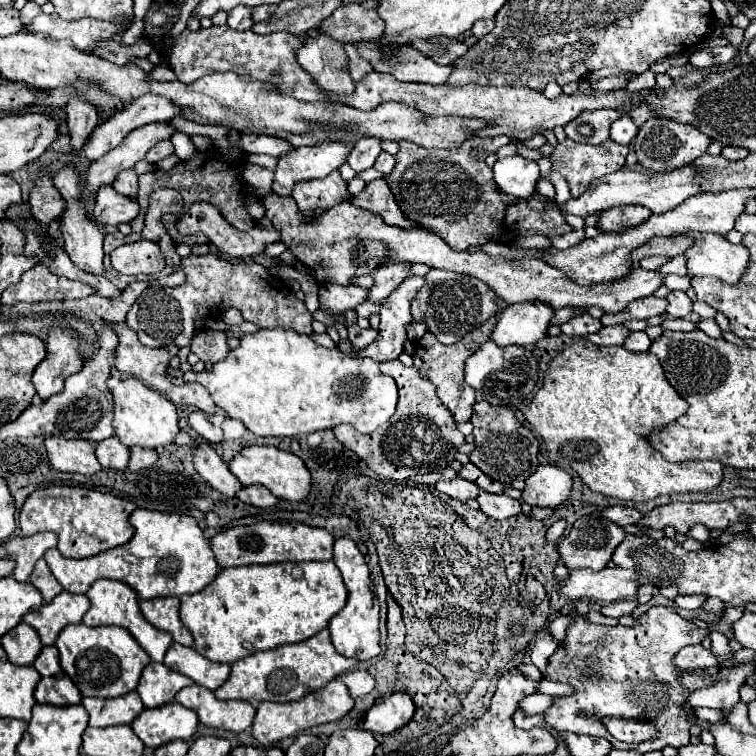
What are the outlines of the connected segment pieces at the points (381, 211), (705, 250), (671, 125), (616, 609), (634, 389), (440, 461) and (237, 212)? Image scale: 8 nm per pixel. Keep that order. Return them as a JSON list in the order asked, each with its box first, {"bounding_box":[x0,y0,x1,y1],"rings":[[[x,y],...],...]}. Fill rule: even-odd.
[{"bounding_box":[351,178,417,228],"rings":[[[383,178],[369,182],[357,196],[351,198],[351,204],[379,214],[387,224],[395,224],[395,226],[403,226],[403,228],[417,226],[415,222],[403,218],[403,212],[399,210],[397,202],[395,202],[395,198]]]},{"bounding_box":[683,232,749,284],"rings":[[[683,232],[683,236],[693,238],[693,246],[683,252],[687,256],[689,276],[715,276],[727,284],[739,282],[749,262],[749,250],[745,246],[731,244],[719,234]]]},{"bounding_box":[637,118,711,170],"rings":[[[649,118],[645,122],[643,128],[639,128],[637,132],[637,160],[649,168],[649,170],[665,170],[665,168],[679,168],[685,166],[689,162],[693,162],[695,158],[707,154],[707,148],[711,144],[711,138],[703,132],[699,132],[695,126],[691,124],[681,124],[675,122],[671,118]]]},{"bounding_box":[601,600,639,618],"rings":[[[625,600],[625,602],[613,602],[613,604],[607,604],[601,608],[601,612],[605,616],[613,616],[613,618],[621,618],[625,614],[631,614],[635,608],[639,606],[637,600]]]},{"bounding_box":[525,338,723,502],"rings":[[[579,338],[553,358],[525,418],[543,436],[555,466],[575,472],[593,492],[647,502],[663,494],[707,492],[723,480],[723,464],[717,460],[673,464],[649,446],[651,432],[685,412],[687,402],[667,382],[655,354],[635,354],[623,346],[601,348]]]},{"bounding_box":[335,360,465,480],"rings":[[[391,360],[381,364],[381,372],[395,378],[399,386],[399,404],[395,416],[387,424],[379,426],[373,434],[359,434],[347,424],[335,426],[335,438],[353,450],[361,460],[365,460],[373,472],[389,480],[405,480],[413,474],[441,472],[441,468],[447,468],[449,462],[455,460],[457,446],[465,442],[465,436],[457,430],[451,412],[435,396],[435,386],[427,378],[419,378],[419,372],[413,366],[407,368],[401,360]]]},{"bounding_box":[131,146,253,234],"rings":[[[211,146],[209,150],[197,150],[197,154],[191,158],[191,160],[185,160],[185,162],[179,162],[173,170],[169,172],[161,172],[161,170],[155,170],[155,172],[147,172],[143,176],[139,176],[139,192],[137,192],[137,200],[141,204],[141,212],[139,216],[131,222],[131,228],[133,232],[139,234],[139,230],[143,230],[143,220],[145,220],[145,206],[149,206],[149,194],[155,192],[155,190],[161,190],[161,188],[171,188],[171,190],[177,190],[183,198],[183,210],[189,210],[191,204],[195,202],[209,202],[213,204],[215,208],[219,208],[219,212],[223,214],[223,218],[231,224],[231,226],[237,226],[239,230],[249,230],[253,228],[253,218],[245,212],[243,208],[243,202],[241,202],[241,196],[245,194],[245,190],[235,182],[237,176],[241,176],[241,164],[247,160],[247,154],[239,152],[239,160],[235,160],[229,150],[219,150],[215,146]]]}]

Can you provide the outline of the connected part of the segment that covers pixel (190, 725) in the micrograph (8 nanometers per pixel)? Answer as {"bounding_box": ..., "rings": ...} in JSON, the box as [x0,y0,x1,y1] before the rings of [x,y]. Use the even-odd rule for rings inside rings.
{"bounding_box":[131,702,199,748],"rings":[[[177,702],[145,708],[139,718],[131,724],[133,732],[143,740],[145,746],[157,748],[171,740],[189,740],[199,726],[199,718],[193,710],[179,706]]]}

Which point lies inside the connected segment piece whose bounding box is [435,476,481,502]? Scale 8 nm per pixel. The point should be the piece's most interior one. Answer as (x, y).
(460, 489)

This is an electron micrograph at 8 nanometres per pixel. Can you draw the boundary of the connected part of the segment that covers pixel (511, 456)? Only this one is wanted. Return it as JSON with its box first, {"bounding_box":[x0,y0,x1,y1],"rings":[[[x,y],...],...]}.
{"bounding_box":[469,402,539,484],"rings":[[[475,402],[473,406],[473,444],[475,450],[469,452],[469,460],[489,478],[495,478],[503,484],[511,484],[513,480],[527,480],[533,470],[539,466],[539,440],[535,434],[525,428],[509,406],[491,406],[487,402]]]}

